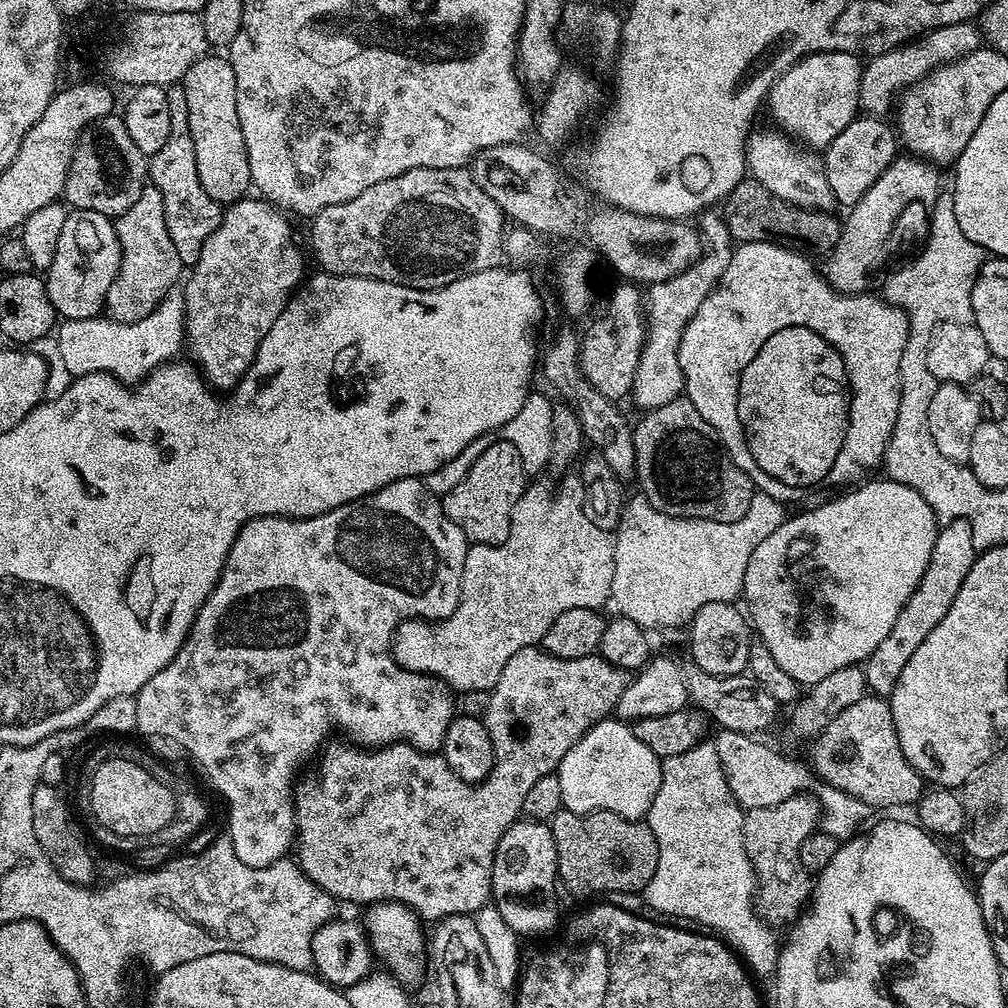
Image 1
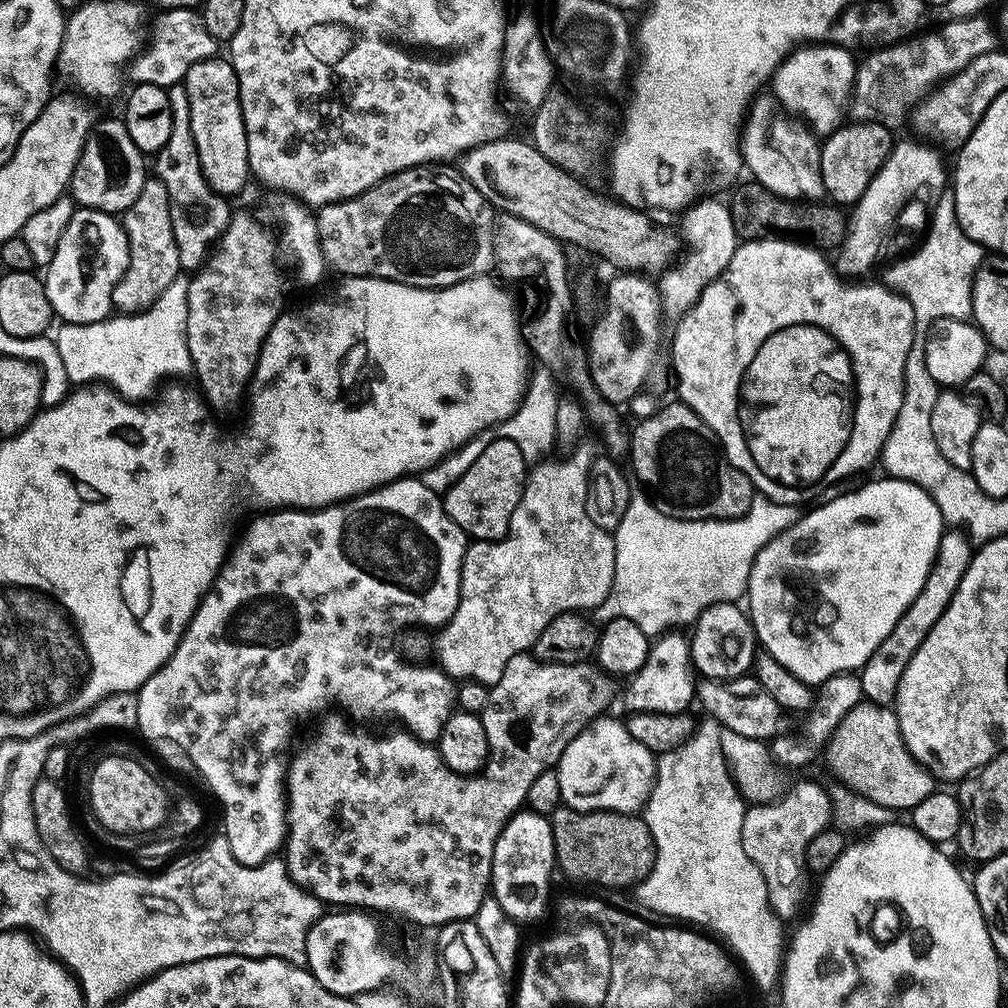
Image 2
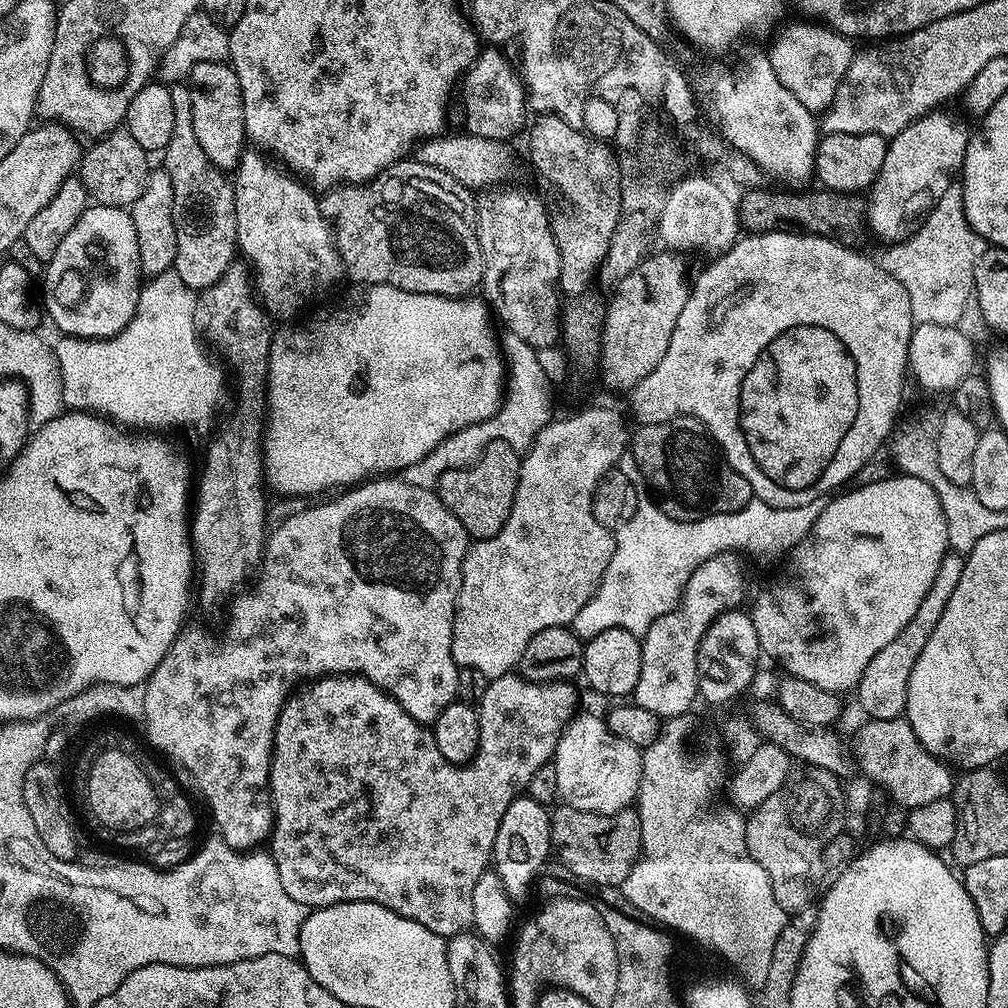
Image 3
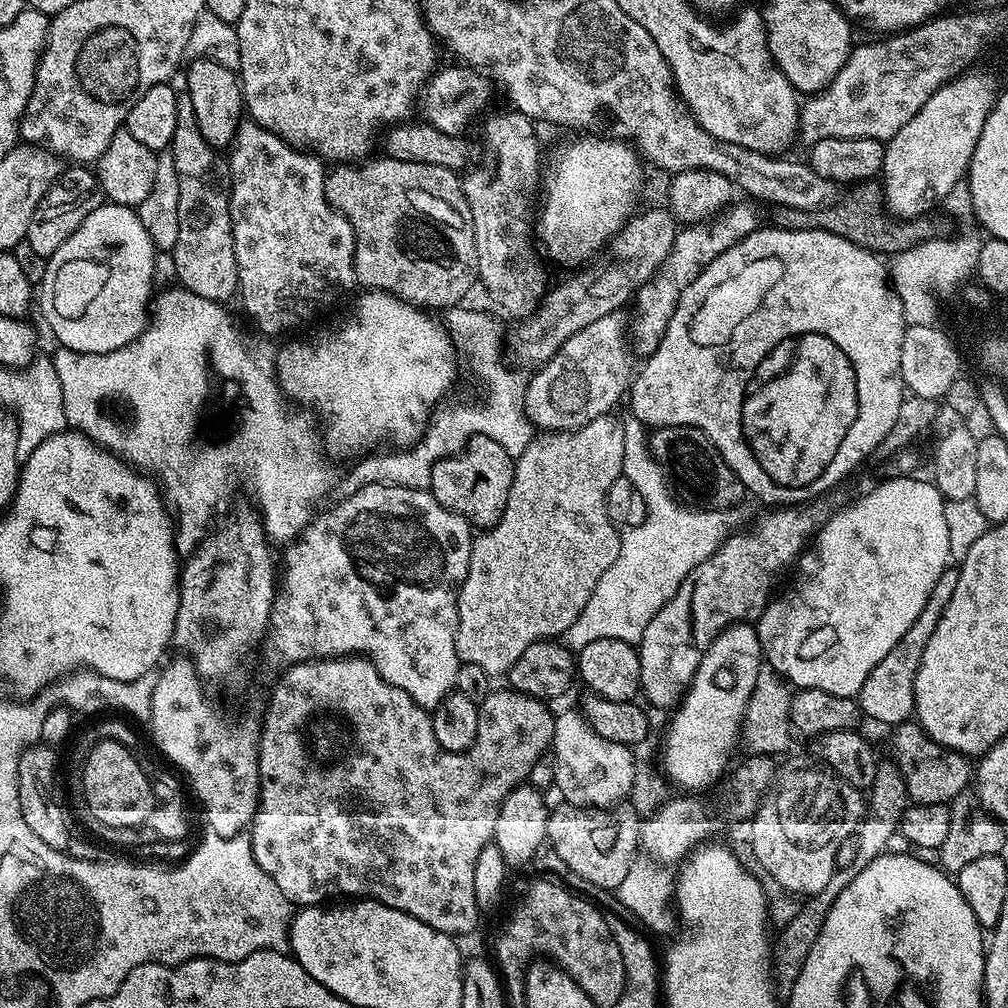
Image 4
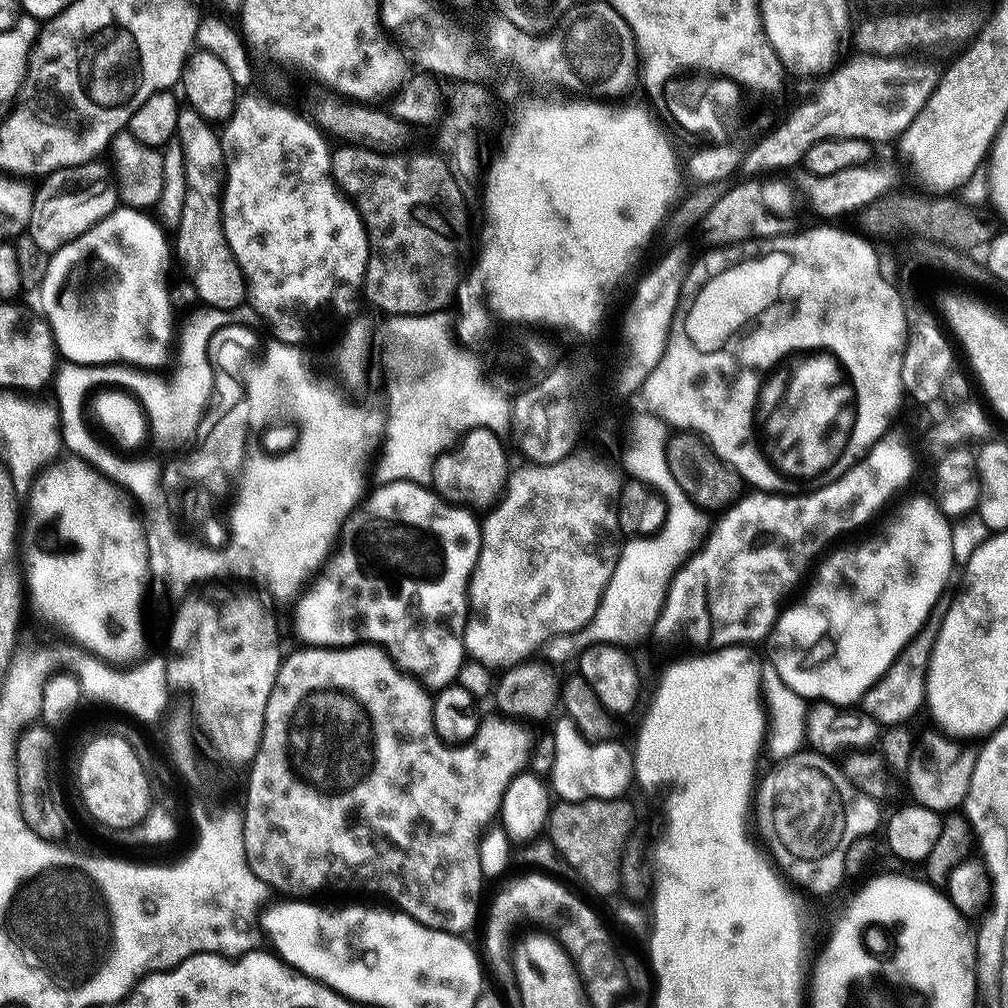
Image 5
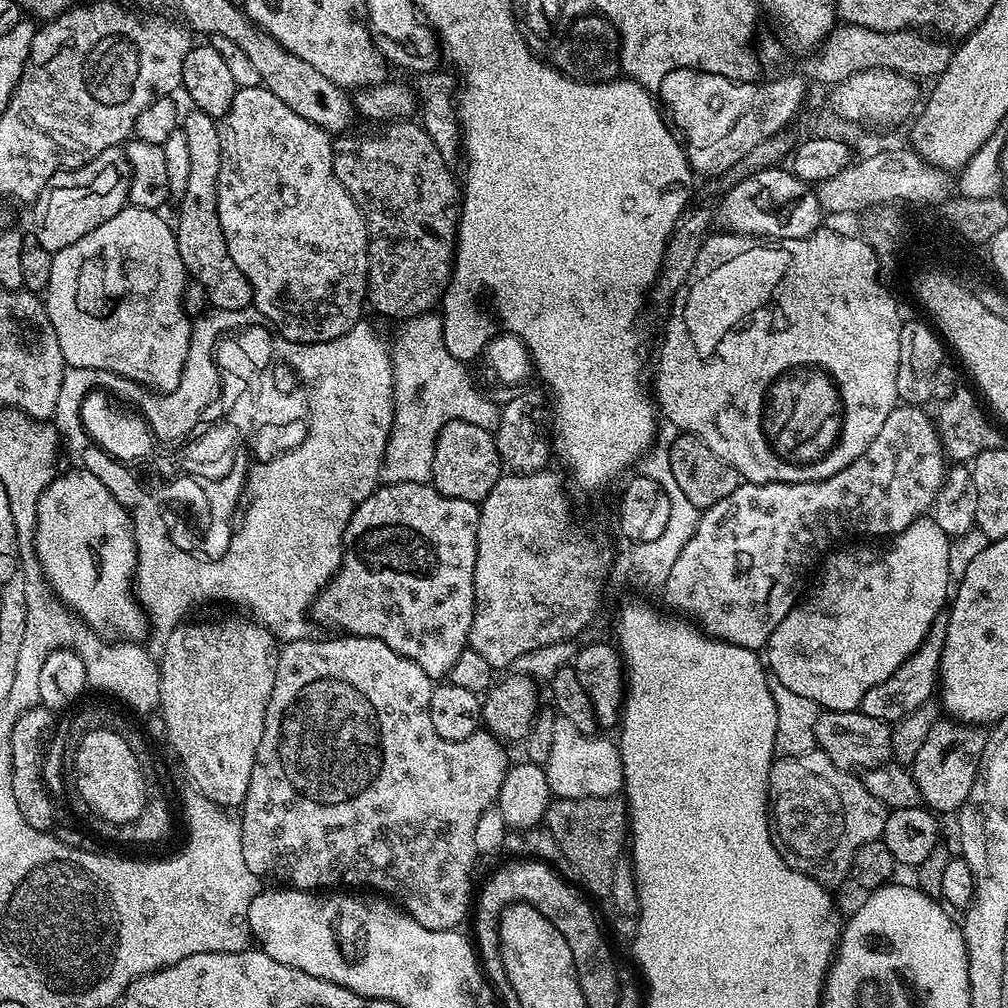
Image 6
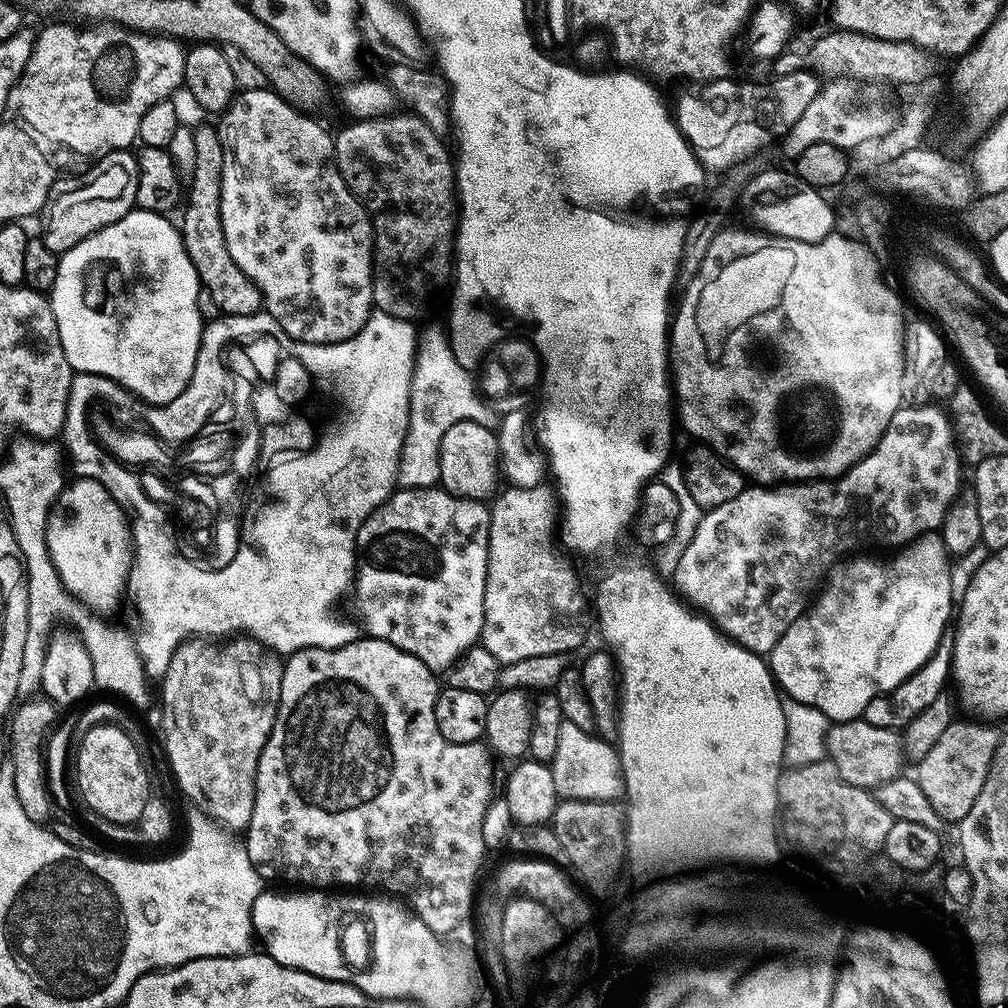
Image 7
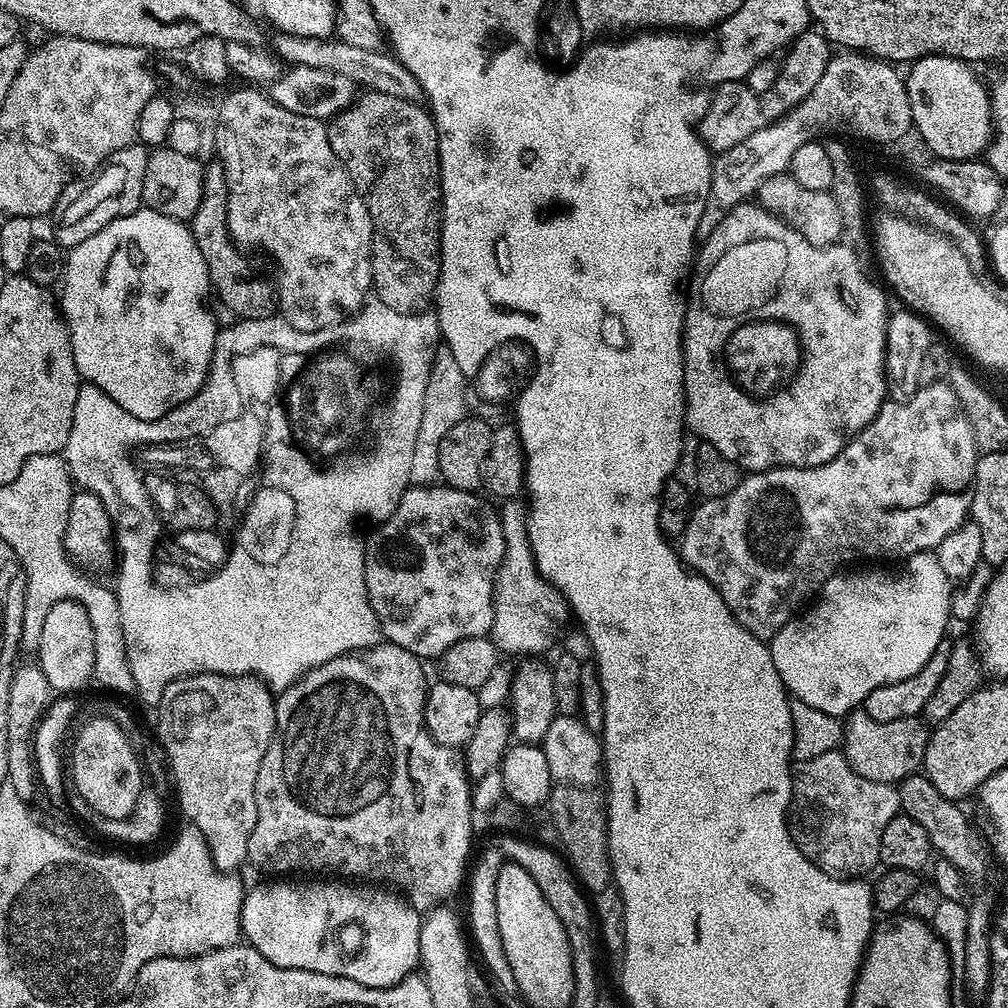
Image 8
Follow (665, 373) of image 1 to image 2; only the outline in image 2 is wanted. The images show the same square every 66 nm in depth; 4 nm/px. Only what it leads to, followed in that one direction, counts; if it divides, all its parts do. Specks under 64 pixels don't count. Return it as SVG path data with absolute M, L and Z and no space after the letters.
M697 199L683 209L680 232L688 243L688 253L681 258L680 264L673 263L667 269L669 272L658 280L665 313L672 318L679 318L692 309L702 290L706 290L706 286L717 280L726 266L730 266L730 258L734 258L734 250L738 246L731 207L725 201L723 204L720 200L704 199Z

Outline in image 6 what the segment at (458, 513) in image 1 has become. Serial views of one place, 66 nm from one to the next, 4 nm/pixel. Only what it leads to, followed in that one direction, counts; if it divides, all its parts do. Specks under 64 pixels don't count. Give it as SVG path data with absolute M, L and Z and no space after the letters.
M460 420L441 430L433 454L431 483L443 496L479 505L496 489L501 475L502 461L496 449L496 438L487 427Z

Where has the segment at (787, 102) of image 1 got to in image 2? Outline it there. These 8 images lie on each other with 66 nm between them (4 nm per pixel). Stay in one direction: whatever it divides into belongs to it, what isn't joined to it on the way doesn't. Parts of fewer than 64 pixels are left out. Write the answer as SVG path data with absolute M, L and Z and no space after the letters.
M805 43L789 53L777 66L770 81L771 91L786 110L803 120L814 132L835 132L845 123L846 109L850 104L857 65L852 56L849 49L842 48L839 44Z

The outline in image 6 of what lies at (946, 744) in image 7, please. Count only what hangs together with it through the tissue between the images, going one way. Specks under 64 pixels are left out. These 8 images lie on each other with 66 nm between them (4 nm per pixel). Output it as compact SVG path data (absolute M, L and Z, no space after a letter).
M944 722L934 728L922 744L922 750L910 766L910 773L917 784L921 801L933 813L959 813L967 805L968 795L972 793L976 777L980 774L986 751L986 736L980 732L983 731L976 726L957 726L952 722Z

